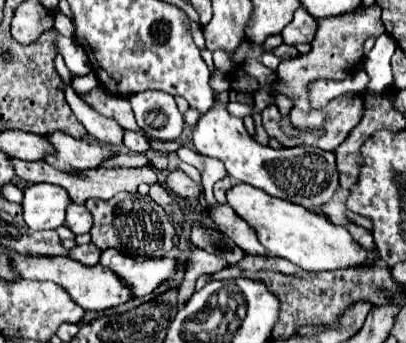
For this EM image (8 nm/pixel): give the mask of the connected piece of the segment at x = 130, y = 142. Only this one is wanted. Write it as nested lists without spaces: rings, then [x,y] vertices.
[[[124,131],[124,147],[132,153],[146,153],[148,151],[148,141],[134,131]]]

